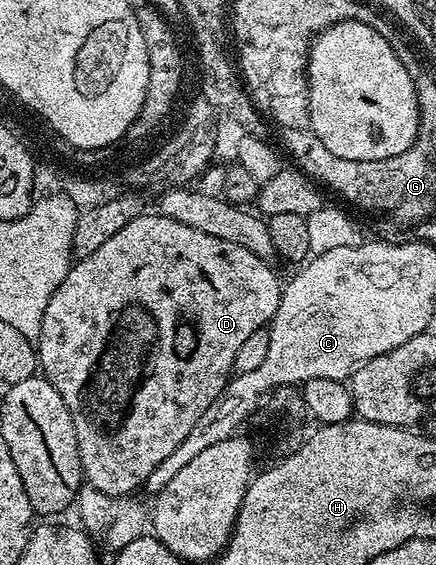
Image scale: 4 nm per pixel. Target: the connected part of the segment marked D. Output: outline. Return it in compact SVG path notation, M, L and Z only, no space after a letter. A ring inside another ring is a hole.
M159 215L136 217L130 223L126 223L126 227L118 231L118 235L106 239L106 243L98 247L98 251L94 251L88 257L79 258L71 266L46 306L40 337L35 346L42 376L55 387L58 395L62 395L72 416L78 439L80 467L89 486L98 488L112 497L135 494L135 489L139 490L143 486L146 475L150 475L150 471L154 471L154 467L158 467L158 463L162 463L166 455L170 455L180 446L182 439L190 435L190 427L194 427L194 423L202 419L202 413L219 401L221 393L233 376L236 356L238 351L242 351L242 343L246 343L250 335L265 328L278 311L282 281L276 278L272 267L269 262L263 261L238 243L206 235L206 231L198 231L186 223L178 223L174 219L166 219Z

